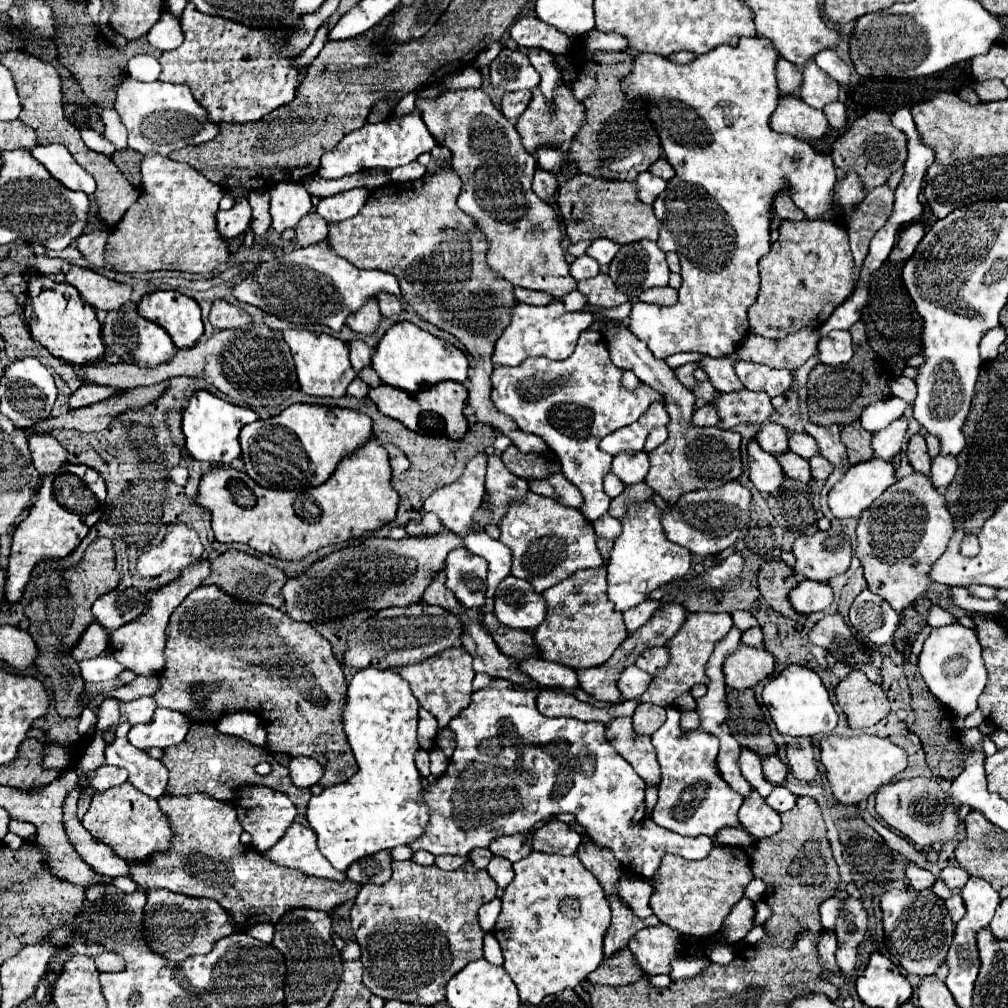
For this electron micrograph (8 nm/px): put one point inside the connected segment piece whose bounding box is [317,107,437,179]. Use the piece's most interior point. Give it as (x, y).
(399, 140)

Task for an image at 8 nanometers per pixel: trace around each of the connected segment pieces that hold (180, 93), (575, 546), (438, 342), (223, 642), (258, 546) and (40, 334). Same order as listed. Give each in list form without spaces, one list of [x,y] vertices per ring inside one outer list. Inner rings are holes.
[[[123,81],[117,87],[115,111],[119,113],[121,123],[127,127],[129,149],[139,151],[143,155],[169,155],[171,151],[183,149],[187,145],[207,143],[219,133],[219,125],[207,119],[207,111],[195,101],[187,85],[169,85],[159,81]]]
[[[529,493],[521,503],[511,503],[499,529],[499,539],[513,553],[511,575],[529,581],[537,593],[561,583],[579,569],[597,569],[603,563],[591,521],[579,509],[565,507],[537,493]]]
[[[403,321],[393,325],[377,345],[373,353],[371,367],[377,371],[381,381],[385,385],[391,385],[395,389],[407,391],[407,393],[419,393],[431,385],[437,385],[441,381],[459,381],[465,383],[469,379],[469,361],[467,357],[453,345],[445,343],[443,339],[419,329],[417,325]]]
[[[201,585],[199,589],[191,591],[171,615],[165,659],[165,671],[159,673],[161,689],[153,695],[159,707],[175,709],[195,721],[209,721],[217,719],[221,713],[233,713],[235,705],[241,705],[247,707],[247,711],[259,715],[259,719],[263,721],[269,735],[271,751],[285,753],[289,757],[303,755],[321,763],[323,777],[317,785],[329,787],[335,783],[345,783],[357,773],[359,767],[347,743],[341,717],[347,697],[347,683],[341,673],[341,665],[333,657],[329,641],[323,639],[309,623],[293,621],[287,613],[271,605],[237,603],[237,599],[229,599],[229,595],[223,595],[219,587]],[[193,681],[219,681],[221,687],[217,693],[209,695],[209,699],[201,707],[189,699],[189,683]]]
[[[371,439],[361,455],[339,463],[329,483],[307,493],[263,489],[243,471],[213,467],[201,479],[197,503],[213,513],[211,527],[217,541],[237,541],[277,559],[299,561],[321,547],[343,543],[351,537],[359,539],[367,531],[377,531],[391,523],[399,507],[399,493],[391,487],[387,451]]]
[[[31,271],[25,273],[25,281],[29,291],[27,291],[27,301],[23,305],[23,313],[25,319],[29,321],[31,337],[39,345],[43,345],[53,357],[69,365],[83,367],[103,361],[105,345],[101,341],[101,323],[95,317],[95,309],[89,307],[81,299],[81,295],[77,295],[75,287],[55,283]]]

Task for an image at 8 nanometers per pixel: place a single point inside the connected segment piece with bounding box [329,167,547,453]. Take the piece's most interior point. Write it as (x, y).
(415, 230)

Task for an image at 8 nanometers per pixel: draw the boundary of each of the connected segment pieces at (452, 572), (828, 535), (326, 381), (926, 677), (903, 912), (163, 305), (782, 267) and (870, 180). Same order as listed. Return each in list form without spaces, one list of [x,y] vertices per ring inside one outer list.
[[[455,549],[447,555],[447,587],[467,609],[479,609],[487,591],[487,561],[467,549]]]
[[[819,531],[813,537],[799,537],[793,545],[793,555],[797,557],[795,573],[805,575],[805,579],[829,581],[835,575],[841,575],[851,565],[851,539],[843,531]]]
[[[285,329],[283,331],[285,343],[291,347],[299,387],[303,393],[313,397],[343,397],[347,391],[347,385],[357,377],[349,363],[349,347],[331,335],[317,335],[311,331],[299,331],[299,329]]]
[[[947,625],[945,627],[945,649],[939,649],[939,659],[923,661],[921,673],[927,689],[935,695],[945,707],[949,707],[955,715],[967,717],[977,709],[977,699],[985,689],[987,671],[982,658],[982,647],[973,629],[963,625]]]
[[[913,887],[899,891],[889,889],[881,897],[883,909],[883,927],[885,927],[885,945],[889,953],[901,963],[901,967],[911,975],[935,975],[941,963],[947,959],[947,949],[953,941],[955,923],[951,921],[945,901],[939,899],[933,891],[913,891]]]
[[[153,291],[137,305],[139,315],[161,325],[177,349],[193,347],[203,335],[199,305],[179,291]]]
[[[829,219],[785,221],[779,239],[759,261],[759,295],[749,309],[751,333],[783,339],[803,327],[819,329],[821,323],[853,293],[853,257],[847,231]]]
[[[869,111],[867,115],[859,117],[833,145],[831,159],[835,167],[839,167],[843,173],[855,169],[863,183],[865,189],[871,191],[885,183],[893,171],[897,171],[905,159],[907,159],[907,137],[901,133],[897,127],[893,127],[891,117],[881,111]]]

